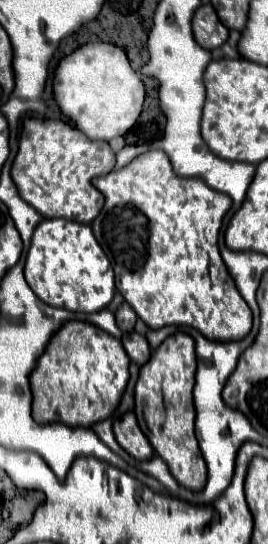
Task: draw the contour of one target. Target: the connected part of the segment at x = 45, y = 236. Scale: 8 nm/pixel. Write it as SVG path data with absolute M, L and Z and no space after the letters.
M65 218L43 220L31 238L31 248L25 262L25 280L29 288L49 306L71 312L99 312L115 294L115 276L109 270L109 260L97 244L91 226Z

